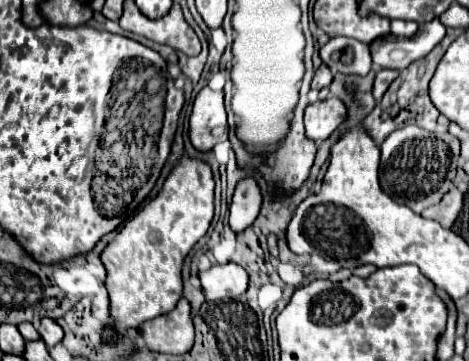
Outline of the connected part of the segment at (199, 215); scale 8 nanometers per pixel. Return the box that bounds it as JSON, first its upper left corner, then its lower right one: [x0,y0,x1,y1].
[100,157,214,329]

